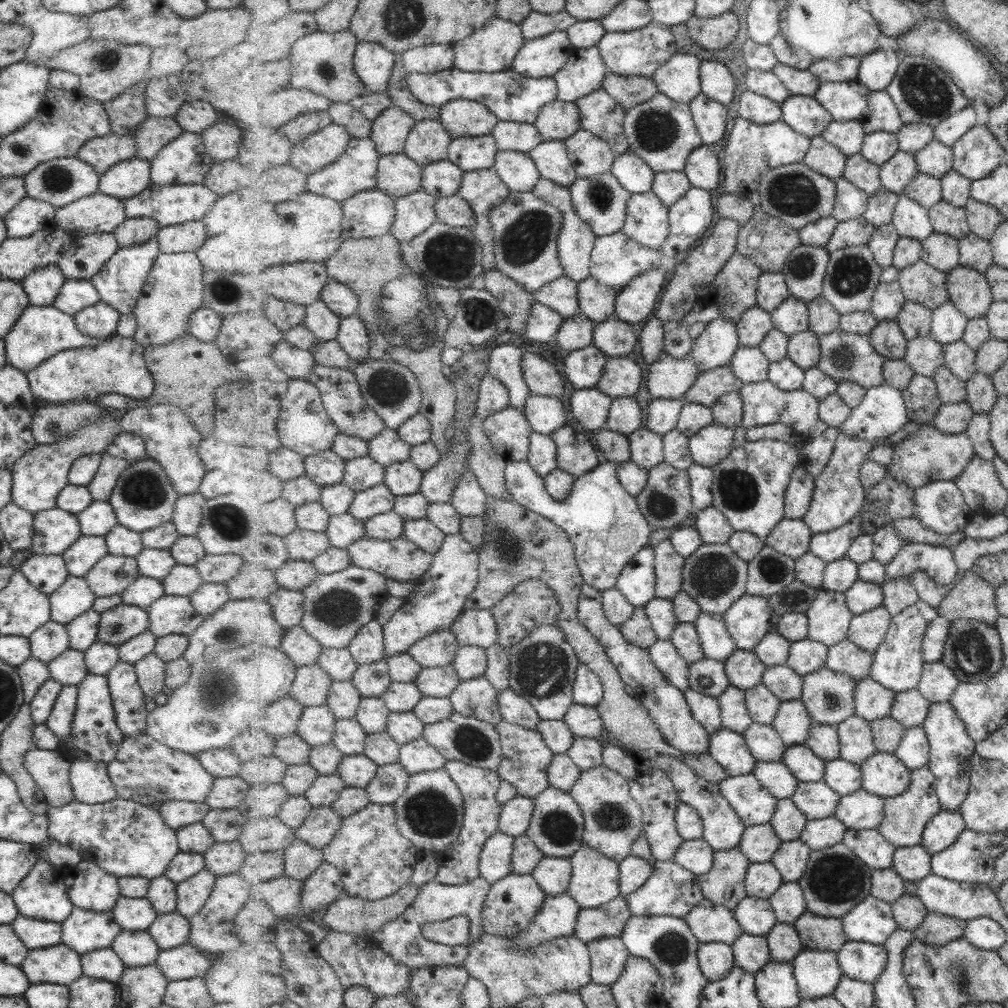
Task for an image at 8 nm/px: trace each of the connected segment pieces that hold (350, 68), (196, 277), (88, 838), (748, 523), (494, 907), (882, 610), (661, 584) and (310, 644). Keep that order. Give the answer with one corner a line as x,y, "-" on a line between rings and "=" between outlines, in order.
319,30
304,36
295,43
291,52
291,86
319,93
335,103
350,104
374,121
383,111
393,106
394,100
388,94
368,90
359,74
355,73
354,56
359,43
358,36
349,30
333,33
=
159,253
155,256
149,275
145,278
145,283
141,287
141,293
132,309
132,316
136,321
135,333
131,336
136,343
142,345
163,345
182,337
188,333
188,323
191,314
202,307
203,286
202,266
194,253
=
116,797
114,800
93,805
72,801
60,808
49,808
45,817
48,820
47,834
51,838
78,852
81,860
91,861
101,871
117,878
139,876
151,880
162,876
167,864
178,853
175,831
161,820
160,814
150,806
142,806
131,800
=
747,441
713,467
712,506
726,514
736,531
751,532
766,541
771,532
786,518
786,490
796,466
800,463
800,448
791,441
=
511,874
505,879
499,880
492,885
482,912
485,932
511,939
512,936
527,930
531,923
538,918
539,911
546,902
546,897
546,892
532,875
=
885,606
854,615
848,639
874,654
886,639
891,621
892,616
=
661,537
653,545
656,554
656,596
665,600
683,591
683,571
686,559
679,554
670,539
=
298,625
285,630
281,649
298,667
317,664
322,656
322,644
304,626

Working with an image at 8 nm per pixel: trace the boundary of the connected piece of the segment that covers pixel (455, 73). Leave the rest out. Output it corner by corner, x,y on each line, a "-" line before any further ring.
449,68
432,74
411,73
408,77
411,92
428,105
442,107
450,100
467,99
486,104
500,120
535,124
546,104
558,99
558,85
554,78
523,76
512,68
501,72
464,72

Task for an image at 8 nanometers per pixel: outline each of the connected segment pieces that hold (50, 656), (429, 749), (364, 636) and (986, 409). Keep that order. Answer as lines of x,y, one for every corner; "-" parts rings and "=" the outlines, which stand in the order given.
51,620
36,628
26,639
30,646
30,657
43,664
51,662
58,654
68,649
65,625
=
424,739
401,746
399,763
410,775
446,769
447,762
443,754
=
372,620
369,624
363,625
360,633
351,641
348,649
360,665
387,659
384,627
377,620
=
977,371
966,382
968,403
974,408
976,414
990,414
998,403
999,394
995,387
992,375

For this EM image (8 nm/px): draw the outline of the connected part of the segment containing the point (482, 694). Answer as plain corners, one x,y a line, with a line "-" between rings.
487,677
463,680
450,696
454,712
463,716
474,716
483,722
497,725
503,715
499,706
500,691

